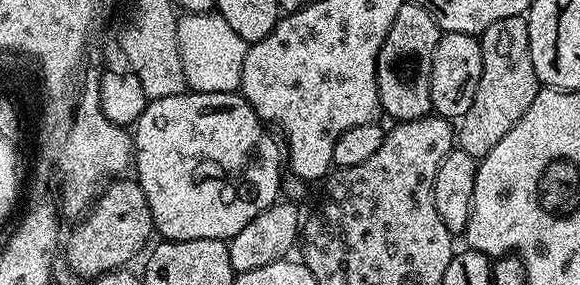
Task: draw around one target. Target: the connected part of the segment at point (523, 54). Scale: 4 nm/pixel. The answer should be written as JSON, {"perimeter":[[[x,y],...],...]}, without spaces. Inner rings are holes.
{"perimeter":[[[523,16],[504,17],[480,36],[482,45],[482,72],[480,85],[476,85],[476,97],[472,97],[472,109],[464,113],[456,123],[457,150],[468,153],[479,161],[496,145],[500,137],[528,113],[528,105],[536,101],[540,84],[532,65],[532,53],[528,41],[528,25]]]}

